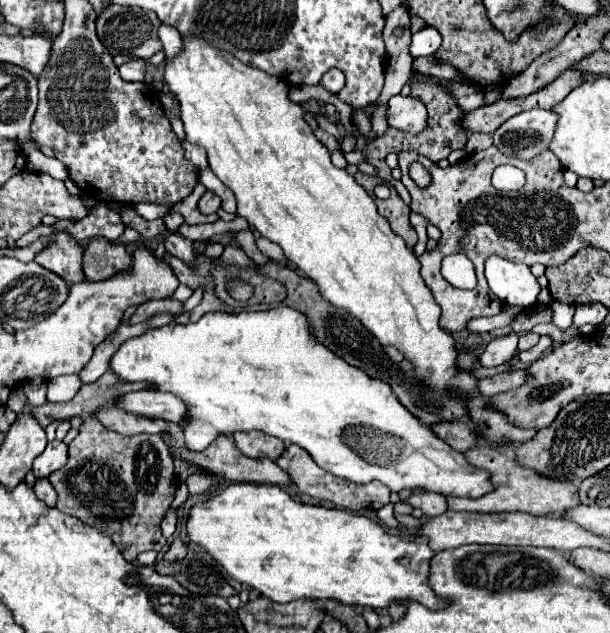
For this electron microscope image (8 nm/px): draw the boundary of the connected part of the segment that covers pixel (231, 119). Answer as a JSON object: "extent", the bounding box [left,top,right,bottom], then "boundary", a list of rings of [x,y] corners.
{"extent":[164,36,536,446],"boundary":[[[182,36],[182,52],[166,60],[164,84],[180,100],[186,140],[204,146],[212,172],[234,192],[238,200],[238,216],[244,216],[264,238],[272,240],[284,250],[288,262],[294,262],[310,280],[320,286],[320,294],[334,306],[346,308],[352,316],[376,334],[384,346],[396,346],[406,360],[414,364],[414,372],[434,390],[462,392],[470,406],[470,418],[478,422],[480,434],[488,446],[500,442],[522,444],[530,440],[536,430],[518,430],[508,426],[500,414],[484,410],[484,398],[476,394],[476,378],[456,366],[456,348],[450,334],[438,326],[440,308],[432,298],[428,286],[420,276],[420,262],[412,250],[396,236],[388,220],[378,214],[374,200],[356,184],[356,180],[330,162],[328,148],[318,142],[312,128],[304,120],[304,110],[288,98],[288,82],[270,76],[264,70],[246,66],[204,38]]]}

